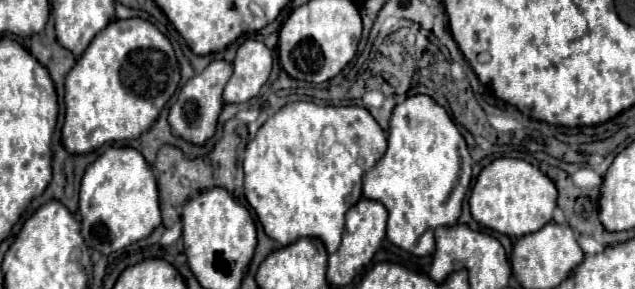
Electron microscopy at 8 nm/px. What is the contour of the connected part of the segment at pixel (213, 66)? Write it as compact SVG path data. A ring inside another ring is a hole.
M213 60L201 74L195 74L179 92L177 102L171 106L169 110L169 124L171 124L171 132L173 136L203 146L209 138L215 136L217 130L217 120L223 108L223 88L229 80L229 76L233 74L233 66L225 60Z

